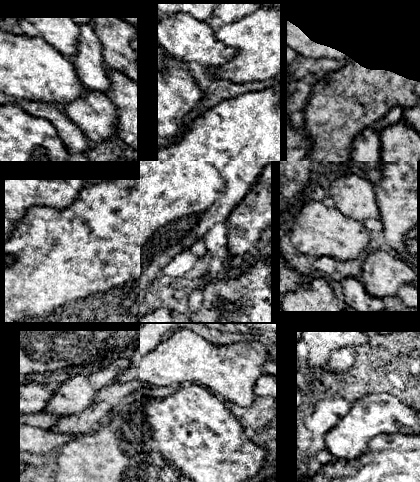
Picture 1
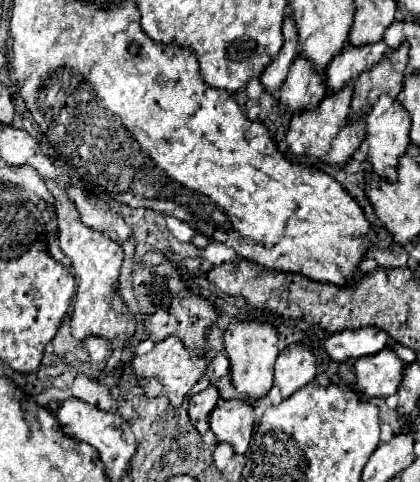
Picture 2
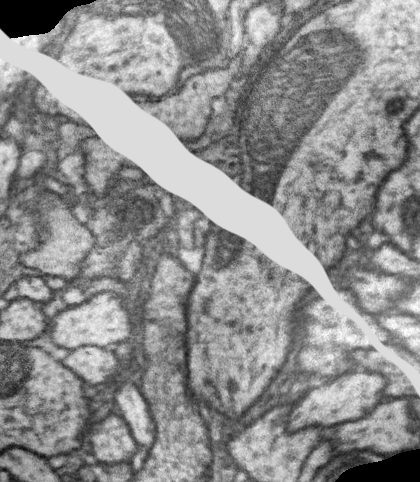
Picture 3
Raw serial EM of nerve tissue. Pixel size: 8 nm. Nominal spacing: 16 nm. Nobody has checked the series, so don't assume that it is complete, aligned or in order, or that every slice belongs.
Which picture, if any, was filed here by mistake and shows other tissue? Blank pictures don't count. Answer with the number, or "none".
none

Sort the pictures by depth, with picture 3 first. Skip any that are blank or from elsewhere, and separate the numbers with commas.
3, 2, 1

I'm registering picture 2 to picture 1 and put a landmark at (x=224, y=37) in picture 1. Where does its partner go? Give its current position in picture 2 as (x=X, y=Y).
(x=402, y=163)

